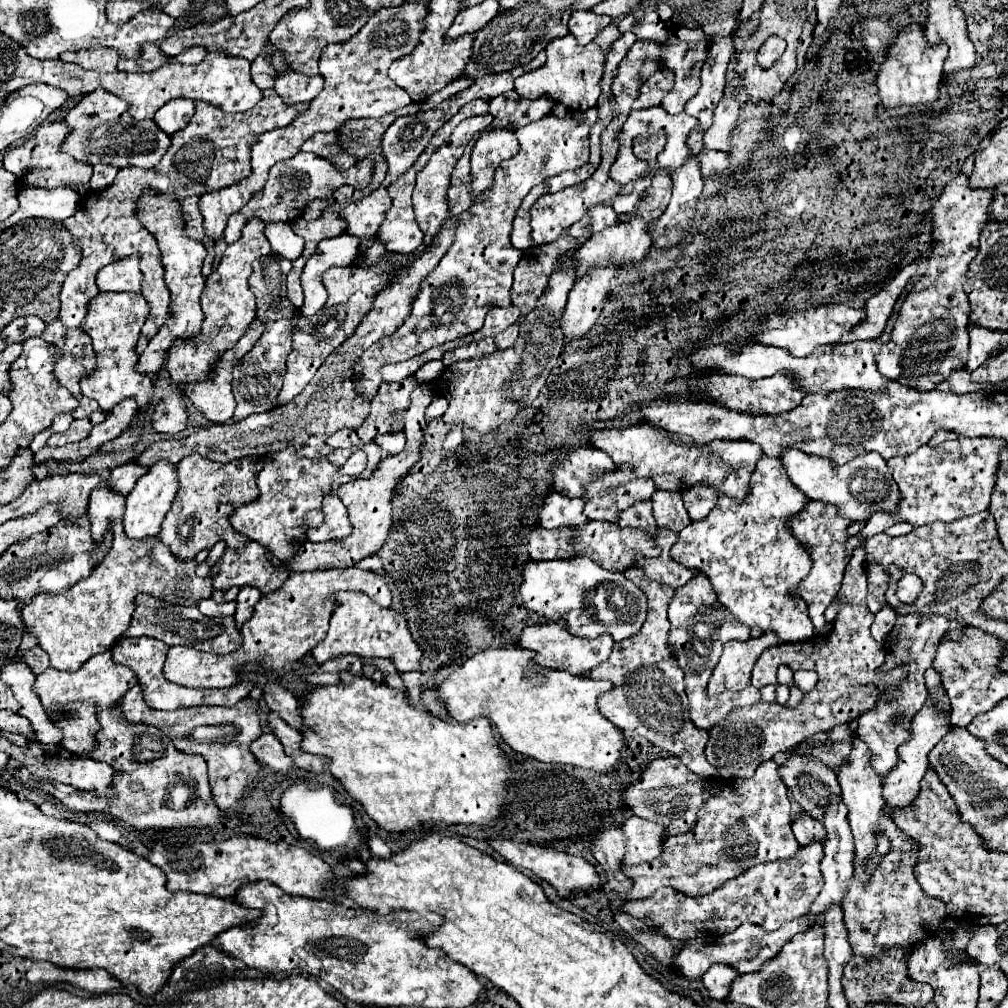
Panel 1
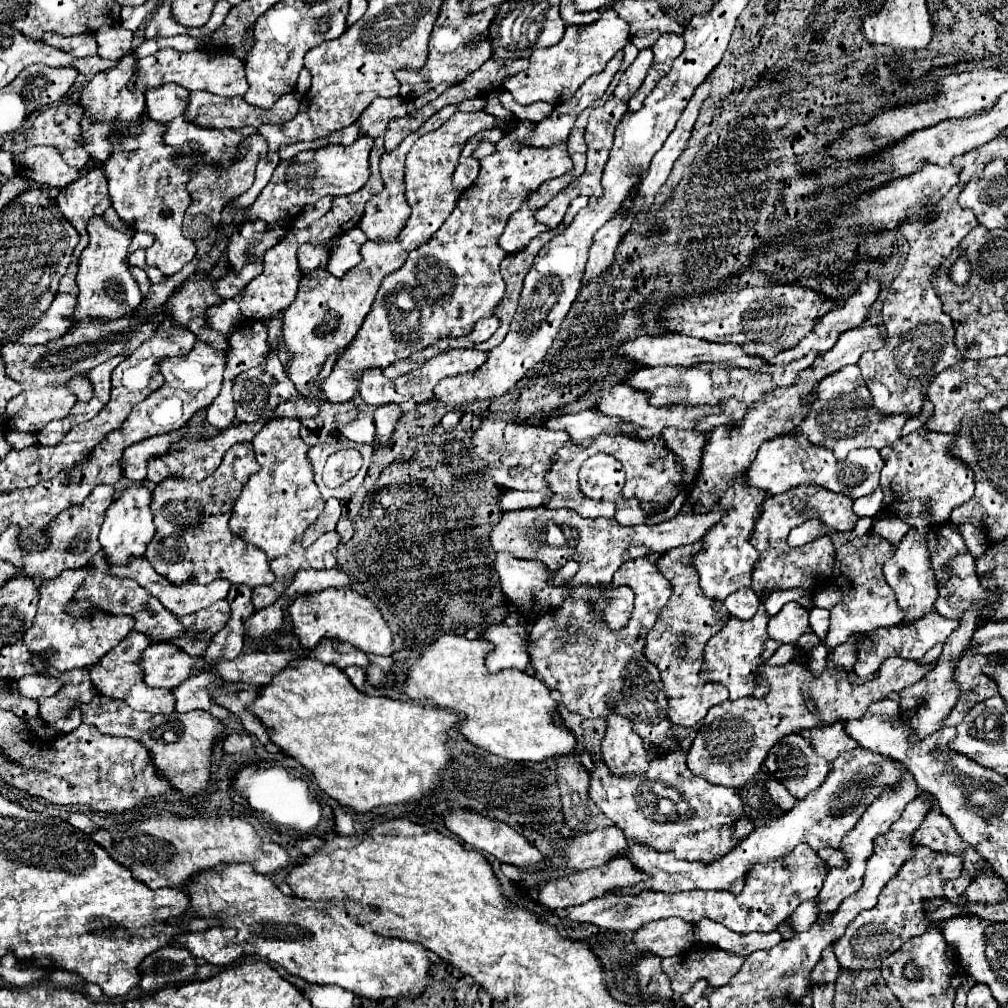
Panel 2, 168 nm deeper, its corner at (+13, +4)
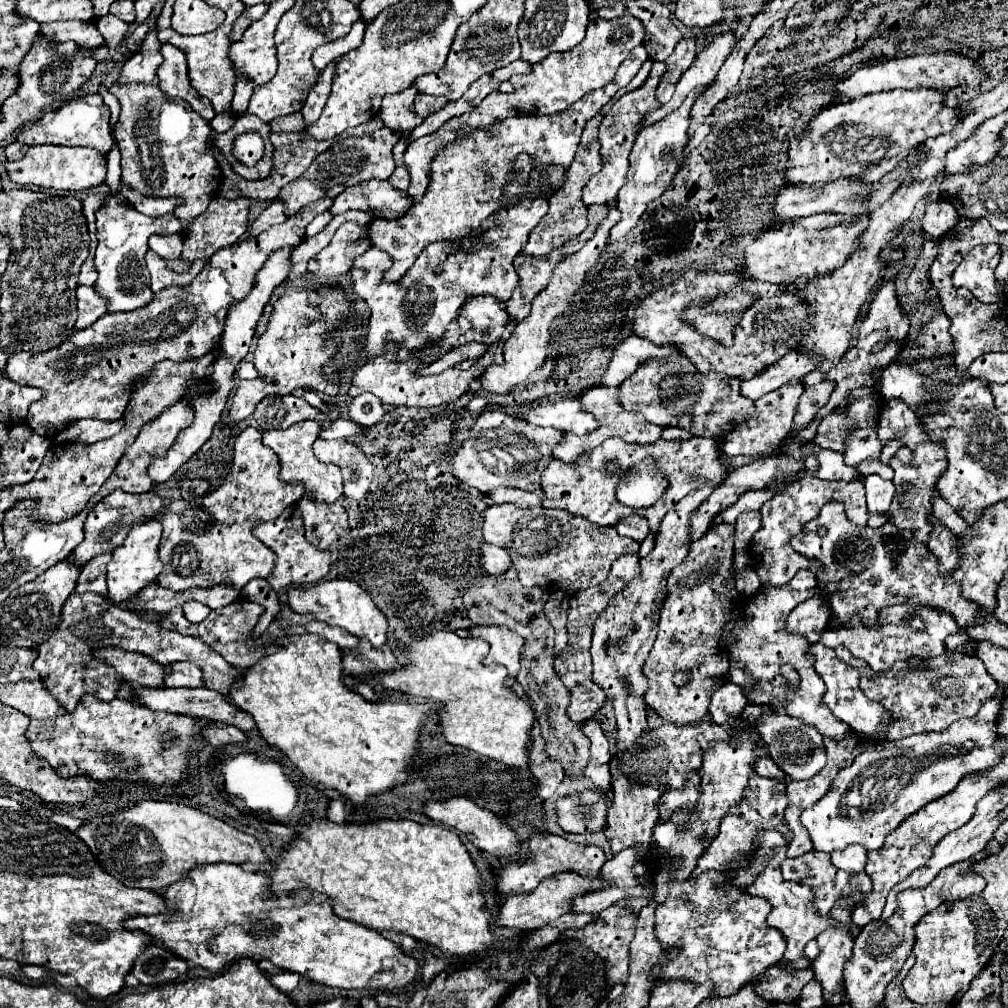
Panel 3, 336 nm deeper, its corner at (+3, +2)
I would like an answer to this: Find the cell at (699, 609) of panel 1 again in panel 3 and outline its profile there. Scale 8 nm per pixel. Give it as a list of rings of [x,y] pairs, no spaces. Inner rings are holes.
[[[713,525],[699,541],[691,543],[683,563],[671,571],[667,595],[659,609],[659,633],[643,663],[643,675],[649,683],[645,703],[659,717],[677,725],[701,721],[709,713],[711,695],[727,681],[727,633],[735,625],[739,605],[739,593],[731,577],[733,533],[733,525]],[[677,671],[691,673],[691,681],[683,687],[673,685]]]

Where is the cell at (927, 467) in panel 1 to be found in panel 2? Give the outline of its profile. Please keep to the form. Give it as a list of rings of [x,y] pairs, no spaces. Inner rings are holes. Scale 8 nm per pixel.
[[[917,429],[879,453],[885,461],[881,469],[883,511],[899,519],[929,515],[931,523],[945,523],[955,507],[967,503],[975,491],[975,477],[961,459],[953,459],[953,435]]]

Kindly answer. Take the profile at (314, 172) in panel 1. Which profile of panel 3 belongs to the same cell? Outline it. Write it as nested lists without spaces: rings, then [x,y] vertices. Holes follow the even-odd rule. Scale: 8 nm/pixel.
[[[381,127],[381,129],[377,129],[369,135],[363,135],[363,137],[347,137],[347,139],[337,141],[331,149],[321,153],[301,177],[293,179],[291,183],[287,183],[281,189],[279,199],[285,201],[287,213],[295,215],[303,207],[307,207],[309,203],[313,203],[321,197],[335,199],[339,193],[343,193],[343,189],[351,187],[351,185],[357,185],[359,181],[389,179],[391,173],[395,171],[393,147],[399,139],[401,139],[401,133],[395,133],[393,129]]]

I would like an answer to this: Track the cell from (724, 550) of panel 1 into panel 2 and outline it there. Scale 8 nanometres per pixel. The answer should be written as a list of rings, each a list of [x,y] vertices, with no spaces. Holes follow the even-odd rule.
[[[747,471],[739,473],[731,485],[723,491],[723,495],[715,501],[713,507],[703,507],[697,505],[693,507],[693,513],[709,513],[709,511],[725,511],[725,515],[721,517],[719,523],[715,523],[701,539],[701,551],[693,555],[691,565],[697,569],[699,573],[699,585],[703,595],[715,599],[715,601],[725,601],[727,595],[749,587],[751,585],[751,575],[753,575],[753,567],[759,559],[757,549],[749,543],[753,527],[761,515],[761,507],[763,501],[769,497],[767,491],[757,491],[757,487],[749,487],[745,483],[745,475]]]

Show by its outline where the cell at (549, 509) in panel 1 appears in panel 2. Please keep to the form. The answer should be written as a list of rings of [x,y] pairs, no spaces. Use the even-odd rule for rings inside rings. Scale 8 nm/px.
[[[505,491],[501,495],[501,507],[503,509],[511,509],[511,511],[517,511],[517,509],[533,509],[533,507],[541,507],[543,505],[543,499],[545,495],[541,493],[533,493],[533,491]]]

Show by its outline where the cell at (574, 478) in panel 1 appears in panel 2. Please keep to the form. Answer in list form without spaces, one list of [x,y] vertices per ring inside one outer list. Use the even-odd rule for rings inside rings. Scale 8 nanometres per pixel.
[[[483,421],[473,435],[477,455],[491,469],[491,477],[503,489],[527,489],[527,491],[549,491],[545,475],[553,467],[557,449],[565,443],[573,443],[565,431],[551,431],[547,427],[535,427],[513,421]]]

